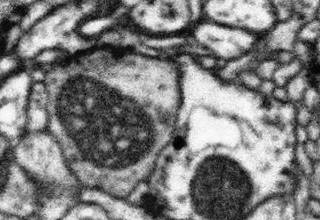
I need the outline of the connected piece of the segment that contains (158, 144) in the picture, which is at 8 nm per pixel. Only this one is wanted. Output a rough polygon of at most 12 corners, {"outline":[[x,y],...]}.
{"outline":[[94,50],[46,68],[48,129],[82,185],[154,172],[180,69]]}

